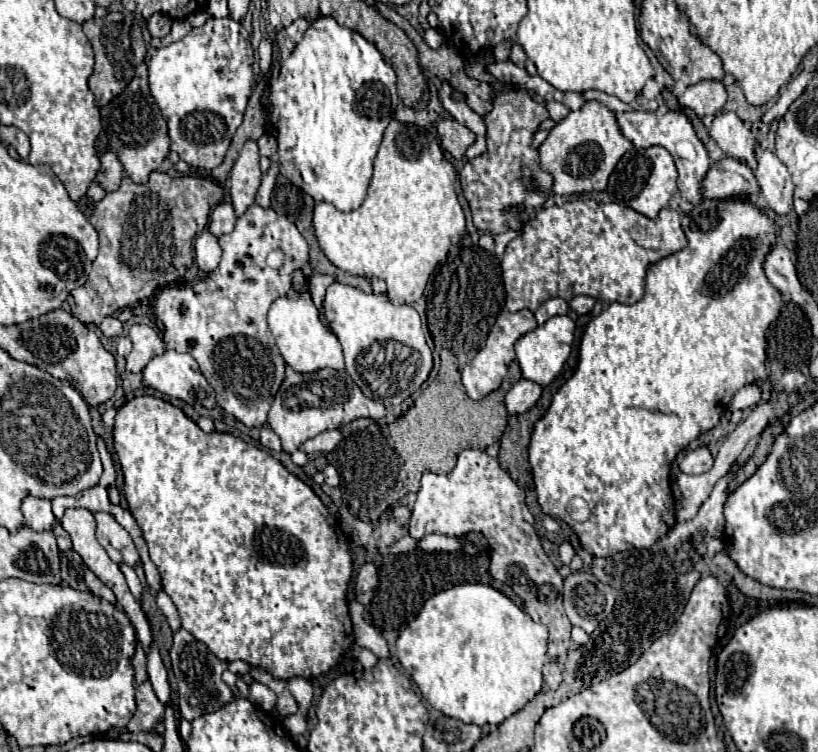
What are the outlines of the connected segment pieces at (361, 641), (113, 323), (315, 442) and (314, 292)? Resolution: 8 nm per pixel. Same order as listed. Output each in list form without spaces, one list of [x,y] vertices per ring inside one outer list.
[[[352,601],[350,603],[350,617],[352,617],[352,623],[354,623],[354,641],[360,645],[360,647],[366,647],[370,649],[378,659],[384,659],[388,657],[388,645],[386,645],[386,639],[382,637],[382,633],[378,629],[374,629],[370,623],[364,621],[362,617],[362,605]]]
[[[108,316],[103,320],[100,329],[107,337],[118,337],[123,332],[123,323],[115,316]]]
[[[340,429],[324,431],[324,433],[316,435],[314,439],[308,439],[308,441],[300,447],[300,451],[308,453],[308,455],[314,453],[314,451],[322,451],[322,453],[324,453],[324,451],[334,451],[342,439],[344,439],[344,437],[342,437],[342,431],[340,431]]]
[[[313,274],[308,281],[308,288],[311,292],[313,302],[319,310],[320,319],[328,330],[330,329],[329,323],[326,321],[323,314],[323,303],[326,293],[326,288],[335,281],[335,278],[329,275]]]

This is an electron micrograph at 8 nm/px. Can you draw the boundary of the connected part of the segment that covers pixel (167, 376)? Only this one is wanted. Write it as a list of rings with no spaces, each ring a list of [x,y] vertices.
[[[164,351],[164,355],[150,359],[146,369],[142,371],[144,383],[164,395],[182,399],[190,403],[192,407],[202,407],[202,409],[212,409],[216,407],[216,391],[212,385],[204,379],[204,375],[198,369],[198,363],[188,355],[188,353],[178,353],[178,351]]]

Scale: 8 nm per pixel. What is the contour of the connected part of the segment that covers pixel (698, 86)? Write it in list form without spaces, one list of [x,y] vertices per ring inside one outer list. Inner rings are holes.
[[[704,79],[686,87],[686,91],[678,97],[678,101],[682,107],[694,109],[698,117],[716,115],[722,111],[726,103],[726,87],[722,85],[722,81]]]

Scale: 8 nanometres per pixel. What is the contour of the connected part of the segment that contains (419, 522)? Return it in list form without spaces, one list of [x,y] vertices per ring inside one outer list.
[[[466,449],[458,455],[458,463],[450,473],[422,475],[416,505],[410,519],[410,535],[422,539],[430,533],[446,537],[462,537],[466,533],[482,533],[490,543],[490,575],[514,589],[524,601],[526,613],[544,623],[550,631],[548,657],[564,657],[570,647],[570,621],[562,607],[562,575],[542,549],[534,531],[534,517],[526,507],[526,491],[500,467],[496,457],[480,449]]]

